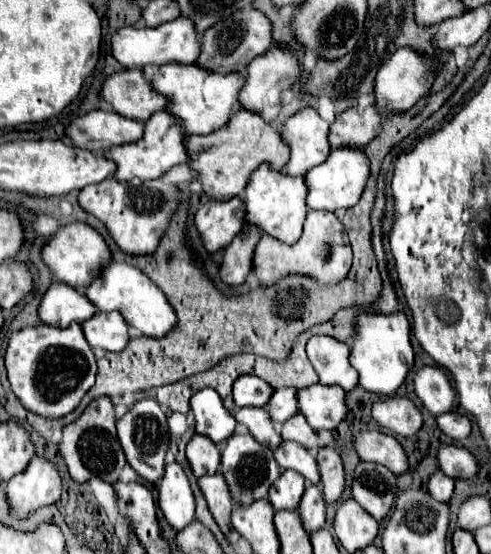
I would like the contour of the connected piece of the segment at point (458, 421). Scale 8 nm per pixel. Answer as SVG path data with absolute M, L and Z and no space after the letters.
M455 411L443 413L437 417L437 427L441 429L441 433L445 433L447 437L451 437L453 441L461 441L469 435L471 431L471 421Z

